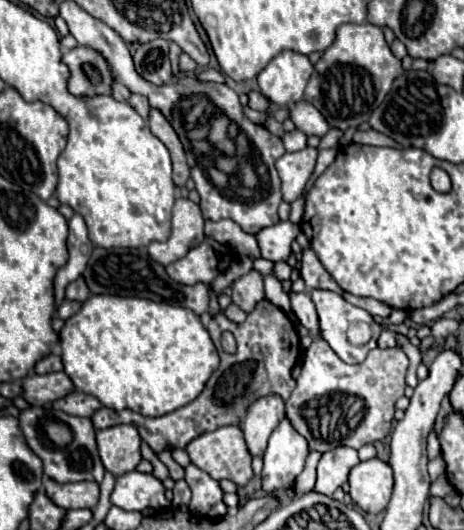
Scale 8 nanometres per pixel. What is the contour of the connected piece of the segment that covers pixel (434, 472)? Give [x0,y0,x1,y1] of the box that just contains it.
[428,453,446,481]

